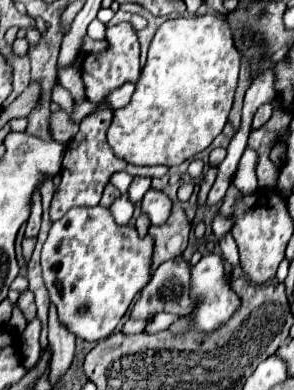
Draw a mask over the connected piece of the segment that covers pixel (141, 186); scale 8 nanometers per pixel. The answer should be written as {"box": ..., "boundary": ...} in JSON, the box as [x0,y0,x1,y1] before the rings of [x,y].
{"box":[128,176,152,204],"boundary":[[[148,176],[134,177],[128,189],[130,201],[133,204],[139,202],[143,198],[145,192],[151,187],[151,183],[152,183],[151,177],[148,177]]]}

